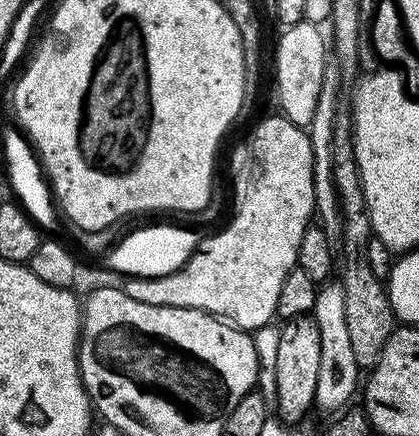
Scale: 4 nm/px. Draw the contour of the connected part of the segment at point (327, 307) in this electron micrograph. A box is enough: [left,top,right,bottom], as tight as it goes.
[311,281,359,412]

